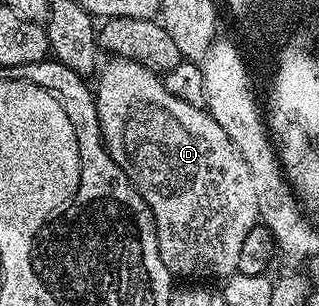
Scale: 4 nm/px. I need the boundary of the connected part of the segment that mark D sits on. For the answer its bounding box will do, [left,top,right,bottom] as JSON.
[93,57,259,280]

